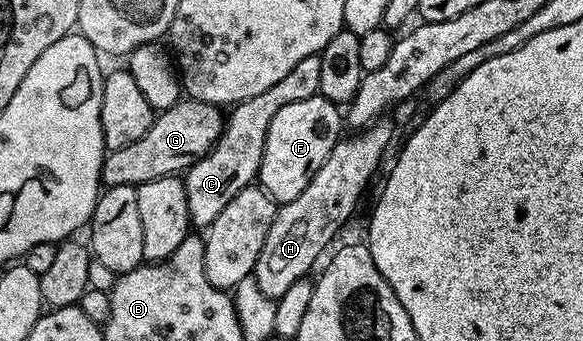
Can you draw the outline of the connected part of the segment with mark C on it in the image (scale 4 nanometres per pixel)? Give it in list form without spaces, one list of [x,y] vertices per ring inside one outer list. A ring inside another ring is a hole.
[[[319,55],[305,57],[298,65],[293,65],[277,85],[265,89],[265,93],[257,93],[257,97],[249,97],[244,103],[234,104],[226,116],[221,137],[215,148],[192,163],[185,172],[183,184],[189,201],[189,213],[192,224],[196,228],[206,229],[215,220],[217,213],[241,193],[241,189],[252,186],[256,182],[261,165],[261,157],[265,153],[265,135],[269,133],[269,125],[273,121],[273,113],[277,109],[285,109],[285,105],[293,105],[293,101],[305,101],[309,97],[320,94],[321,61]]]

